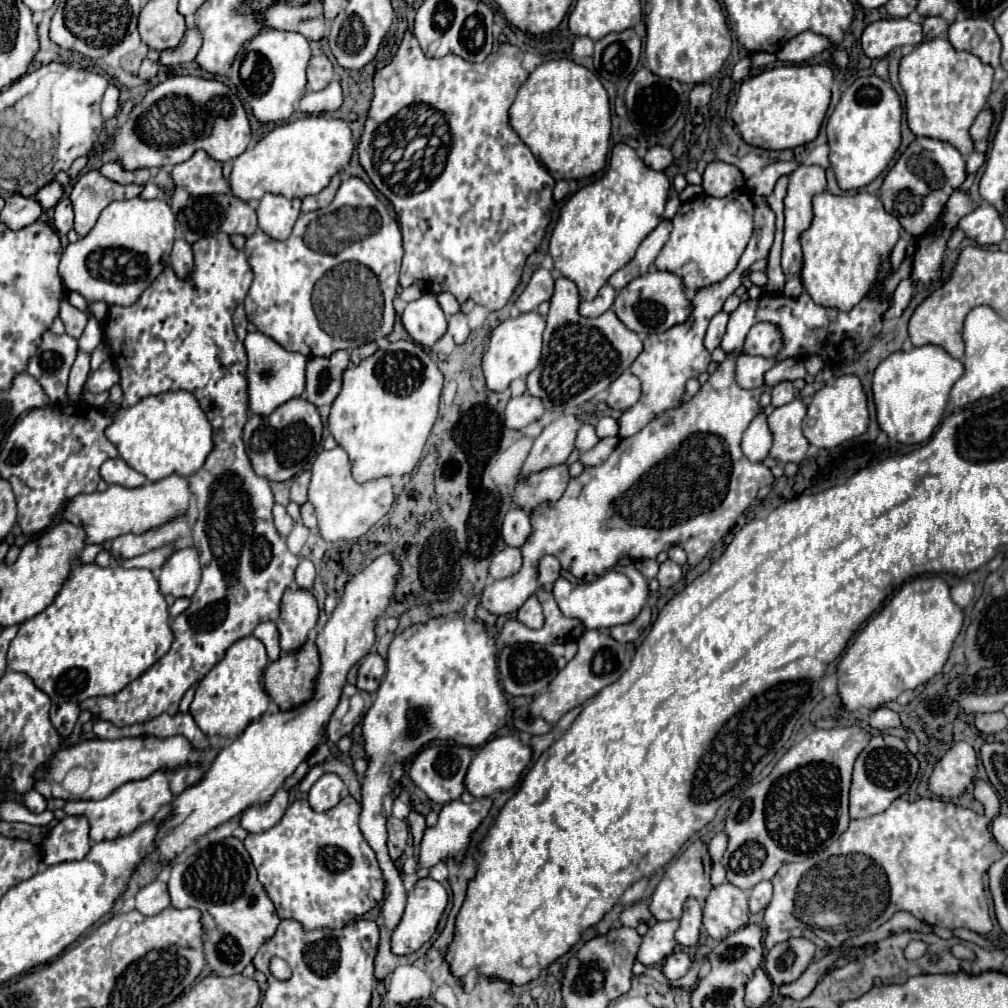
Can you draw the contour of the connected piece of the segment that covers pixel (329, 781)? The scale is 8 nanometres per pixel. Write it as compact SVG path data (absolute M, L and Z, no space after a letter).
M323 774L309 790L309 804L313 806L313 810L325 812L337 806L347 796L349 790L337 774Z

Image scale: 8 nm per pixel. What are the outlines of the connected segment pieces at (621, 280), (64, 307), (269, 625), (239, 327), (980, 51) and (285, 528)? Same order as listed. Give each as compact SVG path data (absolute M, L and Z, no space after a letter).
M661 220L659 226L641 242L635 258L631 262L627 262L621 270L617 270L611 278L609 284L615 290L621 290L625 284L629 284L633 278L641 276L647 272L647 268L655 262L657 254L661 252L661 248L665 246L665 242L669 240L671 234L671 222L669 220Z
M67 300L61 302L59 318L61 318L63 324L65 324L65 332L67 332L69 336L73 336L73 338L79 338L79 336L83 334L85 326L87 326L87 320L89 320L85 312L81 312L79 308L71 306Z
M261 622L261 624L255 628L253 634L265 644L269 660L277 660L279 654L281 654L281 648L279 648L279 634L277 634L275 622Z
M243 304L237 306L235 314L233 314L233 324L235 324L235 332L241 340L245 340L247 336L247 316L245 316L245 310L243 310Z
M983 18L953 22L949 28L949 42L955 46L955 50L969 50L985 64L991 64L993 68L999 66L1001 38L995 32L993 24Z
M275 504L275 508L273 508L273 518L275 518L275 526L277 526L277 530L279 530L279 534L281 536L287 536L289 532L291 532L291 528L293 528L293 518L287 514L287 510L285 510L285 506L283 504Z

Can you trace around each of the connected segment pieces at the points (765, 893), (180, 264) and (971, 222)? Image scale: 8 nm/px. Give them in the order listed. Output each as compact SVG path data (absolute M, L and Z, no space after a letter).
M759 882L755 888L751 888L751 892L749 892L749 908L751 908L751 912L763 910L771 902L771 896L773 896L771 882Z
M177 238L173 244L171 252L171 266L179 278L185 278L193 270L193 254L191 254L191 244L185 242L183 238Z
M981 204L965 218L961 218L959 228L965 232L967 238L973 238L977 244L999 244L1005 236L1005 226L1001 216L991 204Z

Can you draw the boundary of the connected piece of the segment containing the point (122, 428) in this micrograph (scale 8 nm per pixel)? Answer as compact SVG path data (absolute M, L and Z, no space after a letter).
M185 390L149 396L135 406L121 406L107 426L105 436L117 446L119 456L149 482L157 482L171 474L189 476L197 472L213 448L211 426L199 402Z

